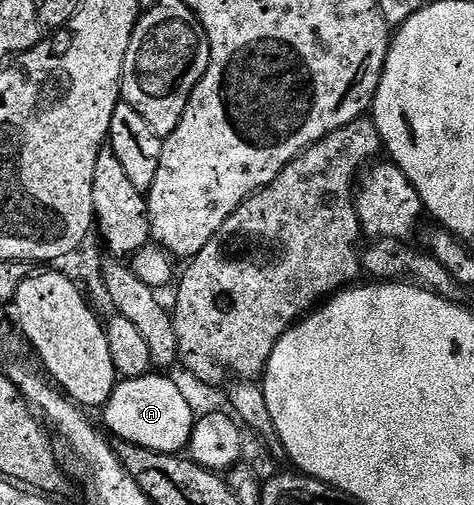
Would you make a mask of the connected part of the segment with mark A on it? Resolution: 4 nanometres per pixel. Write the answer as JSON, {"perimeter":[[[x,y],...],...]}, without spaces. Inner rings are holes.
{"perimeter":[[[148,373],[136,379],[120,378],[115,384],[113,393],[109,397],[107,404],[101,409],[103,423],[116,436],[116,440],[124,443],[135,443],[138,447],[144,447],[157,453],[173,455],[183,453],[188,450],[191,434],[195,428],[197,411],[191,408],[191,403],[187,400],[187,395],[171,379],[166,379],[163,373]]]}

